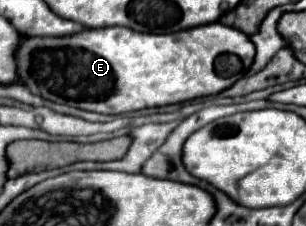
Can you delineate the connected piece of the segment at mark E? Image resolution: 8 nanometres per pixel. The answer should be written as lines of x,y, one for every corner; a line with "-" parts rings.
210,23
166,35
136,33
126,27
104,27
88,29
68,37
22,37
16,59
22,85
26,85
34,95
86,111
122,115
146,107
174,105
206,95
216,95
232,87
248,73
254,53
256,49
250,35
222,23

